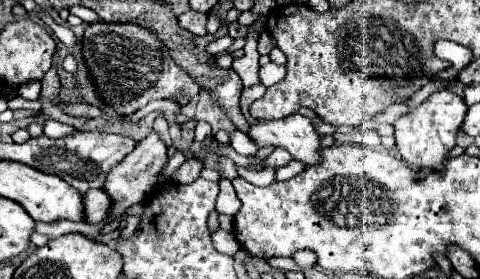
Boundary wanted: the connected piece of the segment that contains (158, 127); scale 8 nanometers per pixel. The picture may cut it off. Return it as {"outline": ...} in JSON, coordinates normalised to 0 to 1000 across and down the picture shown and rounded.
{"outline":[[[342,423],[325,427],[319,444],[319,462],[335,487],[335,495],[340,495],[340,509],[348,516],[348,527],[354,527],[358,520],[358,502],[352,484],[352,466],[350,466],[352,452],[350,441],[340,430],[344,427]]]}

